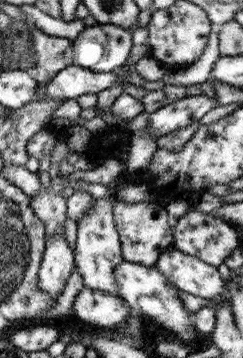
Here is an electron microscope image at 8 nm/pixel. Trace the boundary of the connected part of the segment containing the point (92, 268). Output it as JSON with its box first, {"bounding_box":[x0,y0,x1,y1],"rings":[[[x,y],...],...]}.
{"bounding_box":[73,196,123,298],"rings":[[[111,196],[94,199],[94,203],[92,203],[92,206],[86,211],[86,215],[76,222],[77,229],[73,259],[74,267],[76,267],[81,276],[82,284],[85,287],[98,289],[103,293],[110,293],[110,295],[116,295],[116,297],[121,298],[118,294],[118,287],[116,286],[116,279],[113,273],[114,267],[117,267],[123,260],[118,233],[115,231],[111,215],[113,202],[114,198]]]}

